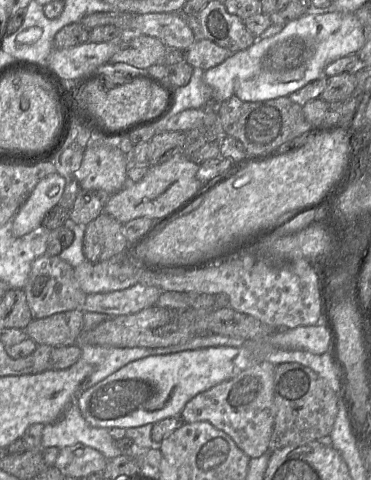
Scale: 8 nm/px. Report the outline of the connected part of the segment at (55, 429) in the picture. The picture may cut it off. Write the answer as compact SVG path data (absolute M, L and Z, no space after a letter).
M76 392L73 402L67 406L63 417L55 423L45 424L42 448L58 447L60 449L83 444L101 452L108 460L124 454L115 445L107 428L91 426L82 416L76 404Z

